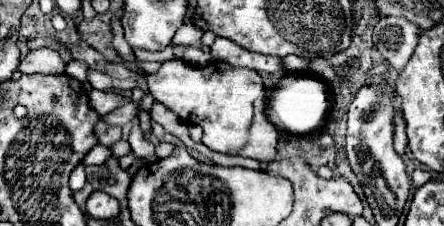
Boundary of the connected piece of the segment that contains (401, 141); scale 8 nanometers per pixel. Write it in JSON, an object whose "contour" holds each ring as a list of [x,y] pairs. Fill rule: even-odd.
{"contour":[[[399,117],[397,119],[397,133],[395,133],[395,151],[399,155],[405,155],[407,145],[409,145],[409,141],[407,141],[407,135],[405,135],[405,121],[403,121],[403,117]]]}

